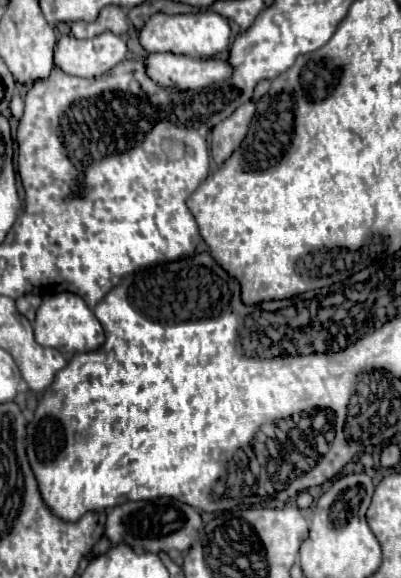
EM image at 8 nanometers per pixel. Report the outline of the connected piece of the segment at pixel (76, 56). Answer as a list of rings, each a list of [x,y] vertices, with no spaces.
[[[104,31],[94,39],[76,39],[62,35],[54,49],[54,63],[68,75],[98,77],[126,59],[126,41],[112,31]]]

